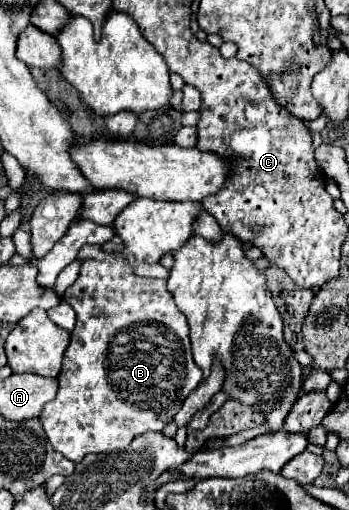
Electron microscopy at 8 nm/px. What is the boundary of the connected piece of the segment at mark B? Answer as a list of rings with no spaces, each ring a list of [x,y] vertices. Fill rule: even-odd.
[[[97,245],[83,247],[77,259],[81,259],[81,273],[65,291],[65,301],[75,309],[77,321],[61,375],[57,377],[57,397],[39,415],[51,445],[75,463],[89,453],[127,449],[133,437],[145,431],[161,431],[175,417],[177,405],[183,405],[185,397],[203,379],[191,355],[187,319],[175,305],[163,279],[137,277],[121,253],[105,253]],[[141,405],[159,405],[161,411],[151,411],[151,407],[143,411]]]

